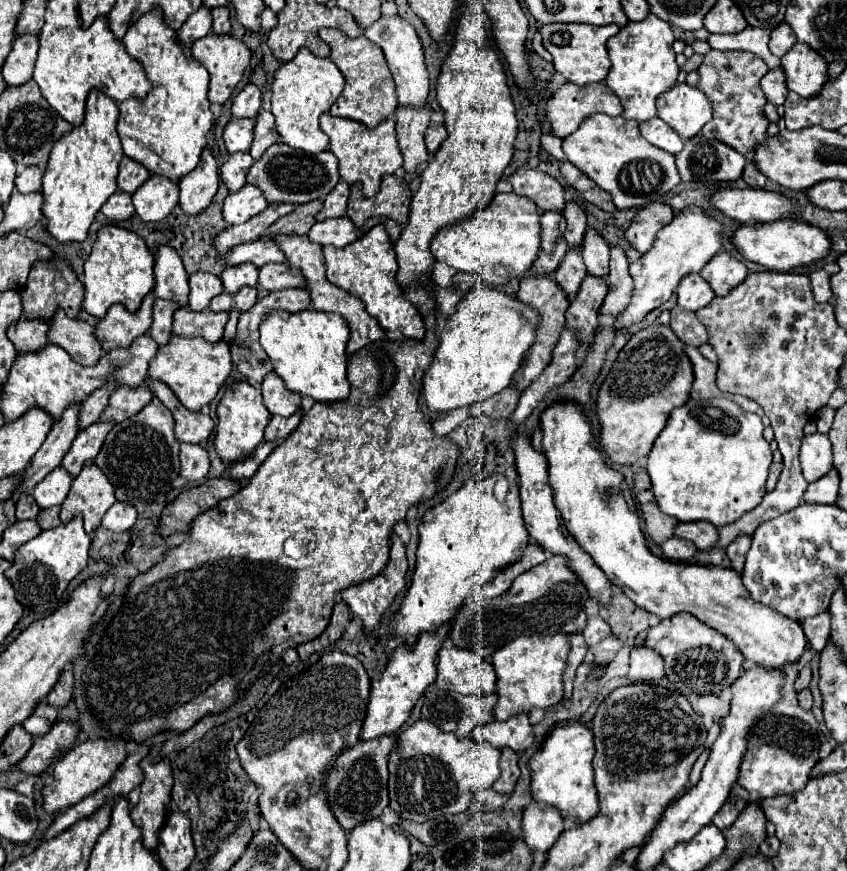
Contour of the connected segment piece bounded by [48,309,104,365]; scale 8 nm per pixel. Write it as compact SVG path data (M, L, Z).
M58 309L50 319L48 343L66 349L80 365L94 365L104 355L102 345L94 335L94 327L82 319L68 317L62 309Z

